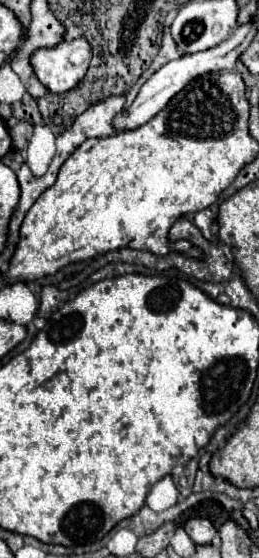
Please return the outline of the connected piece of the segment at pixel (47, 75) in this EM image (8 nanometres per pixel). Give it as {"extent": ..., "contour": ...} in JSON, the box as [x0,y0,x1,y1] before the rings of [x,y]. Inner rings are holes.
{"extent":[31,40,91,94],"contour":[[[63,40],[49,50],[37,50],[31,58],[37,78],[53,92],[65,94],[73,90],[83,78],[91,62],[89,44],[79,40]]]}

